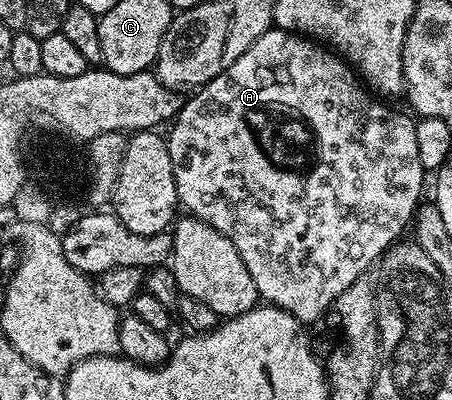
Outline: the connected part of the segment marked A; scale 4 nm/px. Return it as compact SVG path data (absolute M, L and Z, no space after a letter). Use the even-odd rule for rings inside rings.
M272 27L264 35L260 35L260 39L256 39L256 43L252 43L252 47L248 47L248 51L244 51L244 55L240 55L240 59L236 59L236 63L232 63L220 75L216 75L204 86L201 86L193 94L191 101L187 100L182 108L178 111L178 116L174 118L169 126L168 144L170 154L172 155L172 175L176 175L176 191L178 192L178 200L181 208L187 214L193 215L199 221L208 223L212 227L216 227L216 231L220 231L220 235L224 235L236 247L236 251L240 251L240 259L244 259L244 267L248 267L248 275L252 275L252 283L256 283L256 291L259 298L263 302L275 305L277 309L288 311L292 316L303 323L311 323L310 321L318 321L327 316L331 303L340 295L344 295L344 291L348 291L348 287L352 287L352 283L363 280L366 268L370 264L373 266L375 262L381 258L382 254L399 240L398 237L402 232L407 232L408 226L413 222L415 213L418 212L420 198L422 193L422 176L424 170L420 159L416 155L416 131L414 130L414 121L406 118L404 114L397 113L394 109L389 109L389 104L383 103L363 82L360 80L353 68L337 52L331 51L329 48L323 47L319 42L301 36L297 33L289 33L287 29L279 29Z

